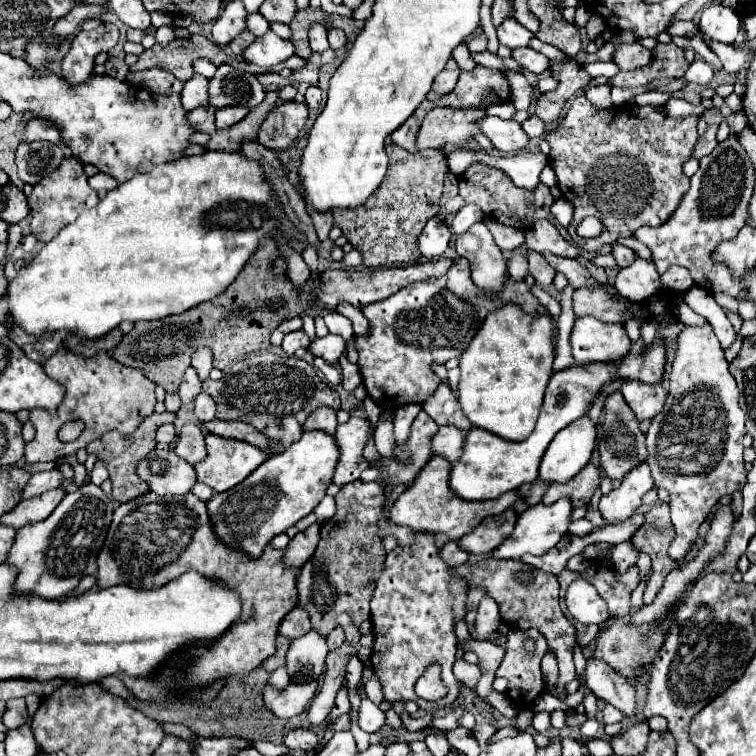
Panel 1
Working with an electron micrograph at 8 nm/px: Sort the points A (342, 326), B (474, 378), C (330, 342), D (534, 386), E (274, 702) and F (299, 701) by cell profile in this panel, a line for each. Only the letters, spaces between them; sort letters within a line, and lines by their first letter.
A
B D
C
E F

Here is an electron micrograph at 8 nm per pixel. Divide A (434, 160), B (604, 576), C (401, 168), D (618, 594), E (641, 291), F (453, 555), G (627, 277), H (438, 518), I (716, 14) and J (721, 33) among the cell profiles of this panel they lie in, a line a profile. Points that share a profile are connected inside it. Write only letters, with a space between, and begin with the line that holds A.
A C
B D
E G
F
H
I J

